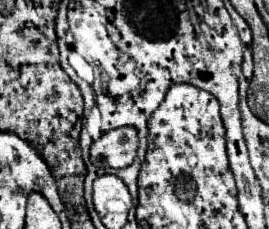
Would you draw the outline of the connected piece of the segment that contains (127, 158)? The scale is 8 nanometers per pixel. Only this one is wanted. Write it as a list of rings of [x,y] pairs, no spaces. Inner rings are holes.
[[[123,126],[105,132],[91,146],[91,162],[99,168],[125,168],[133,162],[137,152],[137,132]]]

